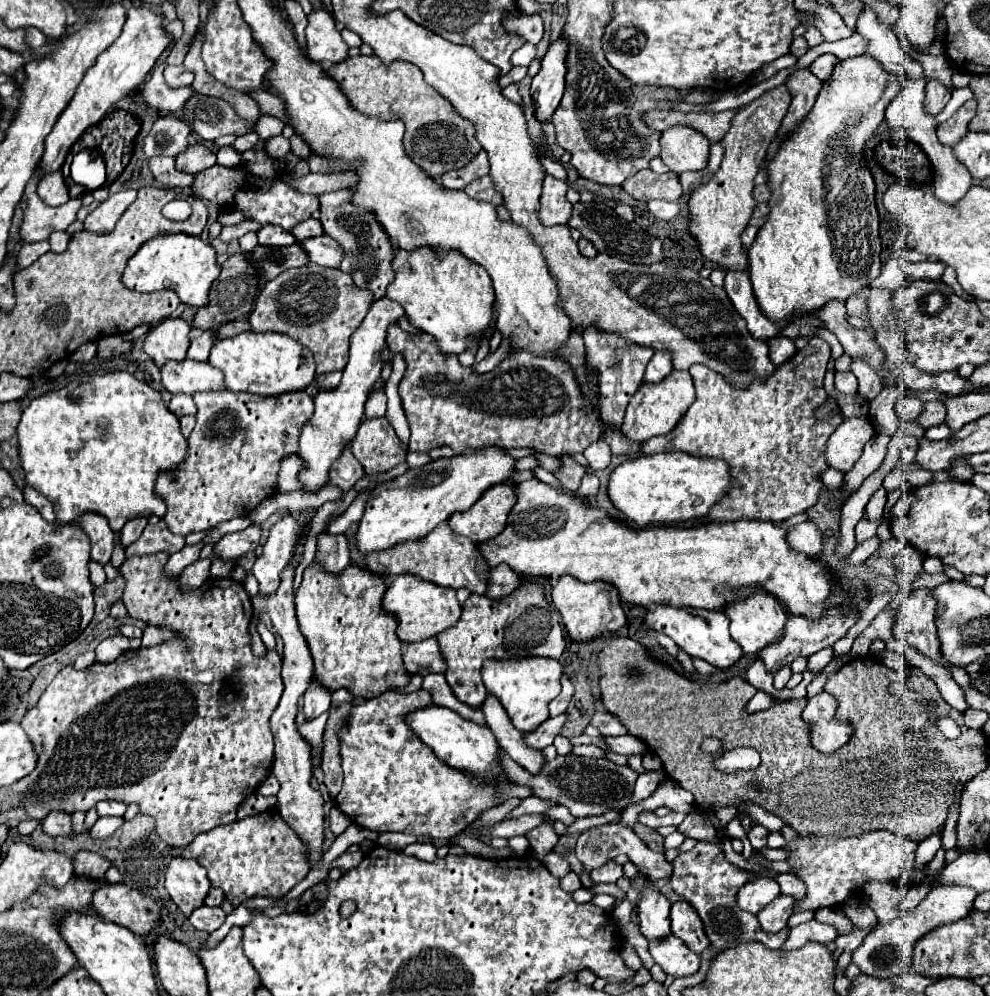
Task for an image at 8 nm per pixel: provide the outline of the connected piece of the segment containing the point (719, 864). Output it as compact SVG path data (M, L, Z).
M698 841L694 845L694 849L680 853L674 859L674 871L670 877L670 885L672 885L674 893L684 897L684 901L688 901L700 915L700 919L704 923L706 937L714 951L732 949L742 941L744 943L758 941L768 949L778 949L778 945L788 936L790 928L787 926L777 934L764 933L760 929L756 915L736 907L736 893L748 881L752 881L752 877L746 871L728 863L724 857L724 851L718 845L712 845L706 841Z

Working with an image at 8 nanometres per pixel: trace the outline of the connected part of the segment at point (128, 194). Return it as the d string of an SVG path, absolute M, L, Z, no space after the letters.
M134 189L120 191L116 195L110 195L104 203L100 203L84 221L84 229L92 233L110 233L122 213L128 209L128 205L136 199Z

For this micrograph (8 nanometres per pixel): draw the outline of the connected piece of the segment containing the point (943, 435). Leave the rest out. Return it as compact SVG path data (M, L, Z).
M942 423L940 425L931 427L930 429L927 429L925 431L924 437L930 440L943 440L950 438L951 432L942 432L942 431L950 431L946 423Z

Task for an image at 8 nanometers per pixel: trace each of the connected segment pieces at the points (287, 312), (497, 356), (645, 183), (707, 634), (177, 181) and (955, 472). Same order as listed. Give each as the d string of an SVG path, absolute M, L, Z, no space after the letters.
M308 263L298 269L288 269L268 281L248 321L254 331L284 333L306 345L314 353L318 367L316 375L322 375L346 367L350 335L360 327L372 303L370 291L358 289L348 273Z
M504 341L502 345L500 345L500 349L496 351L496 353L490 353L486 359L482 359L480 363L474 363L472 365L472 369L476 369L476 373L486 373L486 371L492 371L500 361L502 361L502 357L508 353L508 343Z
M638 171L634 177L630 177L622 187L632 199L638 201L652 201L652 199L664 199L664 201L676 201L680 197L680 181L676 173L670 175L656 175L654 171Z
M656 605L656 607L650 607L648 617L646 617L646 625L664 633L664 635L668 635L690 657L704 659L706 663L710 663L718 669L728 669L742 657L742 649L730 637L730 631L728 631L730 621L724 613L680 611L680 609L674 609L670 605Z
M152 157L150 159L150 171L156 181L160 181L166 187L192 187L194 175L180 173L174 167L174 157Z
M964 455L954 459L954 463L952 463L952 477L958 479L958 481L970 481L974 477L974 469L968 465Z

